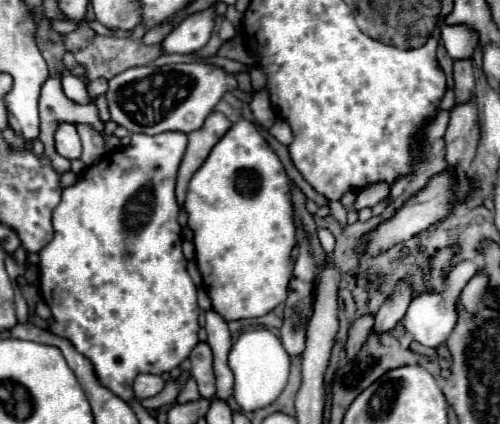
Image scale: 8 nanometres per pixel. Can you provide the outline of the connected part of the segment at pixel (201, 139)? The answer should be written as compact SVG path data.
M214 111L214 113L210 113L206 117L204 125L198 131L188 133L188 149L186 149L184 159L180 163L178 181L176 181L176 199L178 199L178 205L182 205L184 199L186 199L188 181L202 167L202 163L206 161L206 157L212 151L212 147L226 135L226 131L230 127L232 127L230 119L224 113Z

